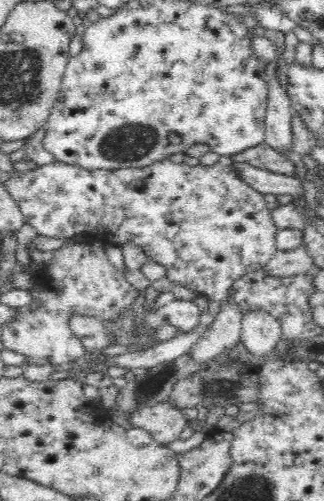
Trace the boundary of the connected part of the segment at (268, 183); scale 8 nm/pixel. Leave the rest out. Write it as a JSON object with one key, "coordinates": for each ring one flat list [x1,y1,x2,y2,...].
{"coordinates":[[232,162,236,173,246,181,250,187,262,194,290,194,294,198,304,198,302,180,296,175,276,174,269,170,262,170,250,166,248,163]]}

